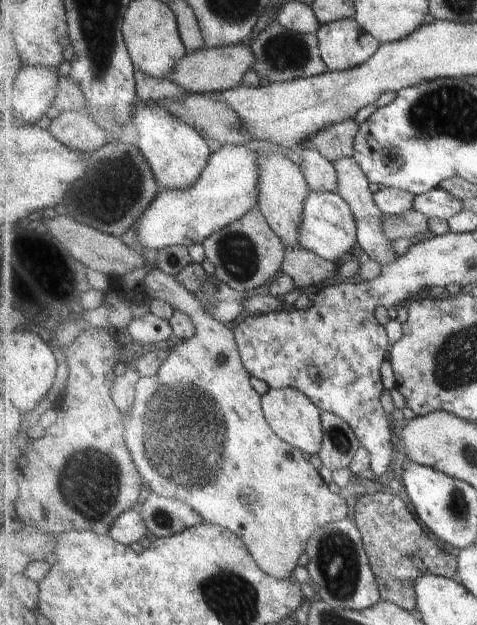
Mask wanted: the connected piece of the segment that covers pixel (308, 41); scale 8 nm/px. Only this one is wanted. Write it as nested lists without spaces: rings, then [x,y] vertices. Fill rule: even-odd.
[[[278,21],[258,35],[251,49],[256,57],[254,69],[270,83],[283,83],[308,77],[315,77],[329,71],[321,57],[319,40],[314,33],[297,33],[288,30]]]

